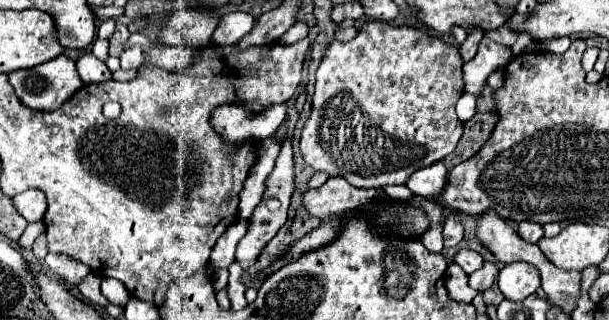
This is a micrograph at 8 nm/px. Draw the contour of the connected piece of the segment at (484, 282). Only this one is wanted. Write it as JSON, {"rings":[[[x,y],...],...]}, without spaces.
{"rings":[[[484,261],[484,265],[482,265],[478,271],[474,271],[474,273],[468,275],[468,283],[470,283],[470,287],[476,289],[476,291],[486,291],[486,289],[492,287],[496,275],[498,275],[496,263]]]}

